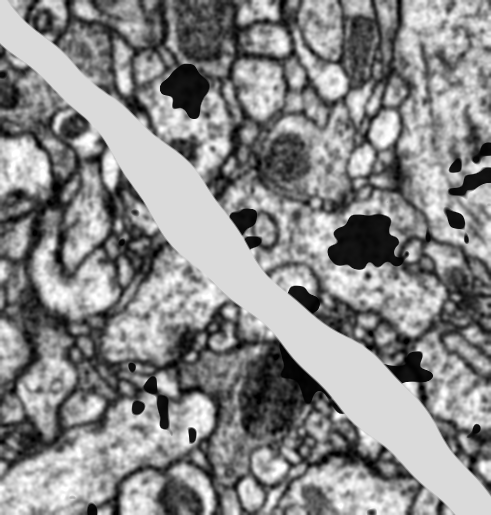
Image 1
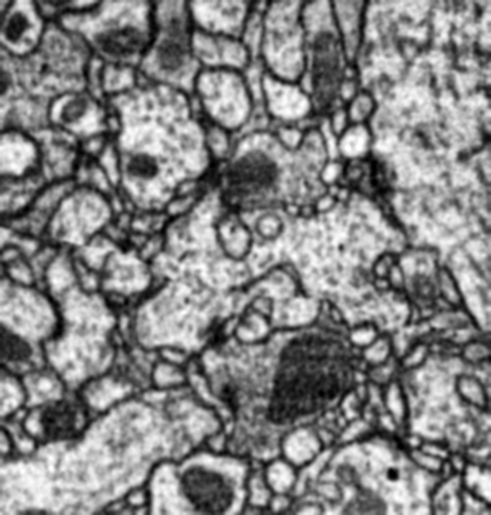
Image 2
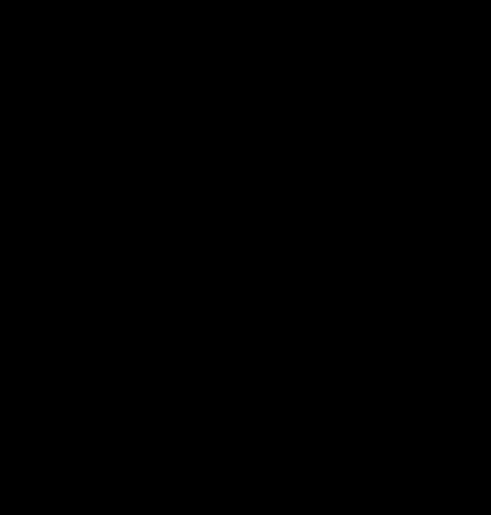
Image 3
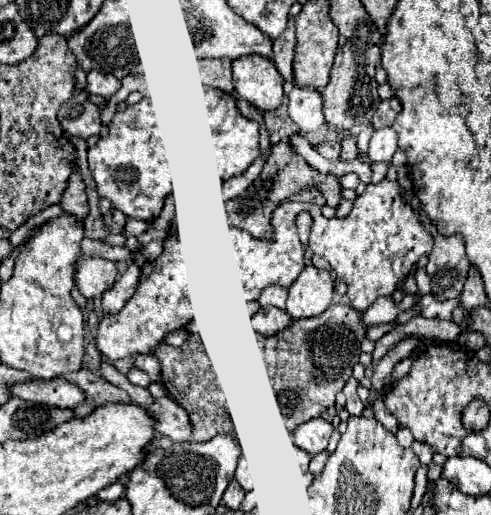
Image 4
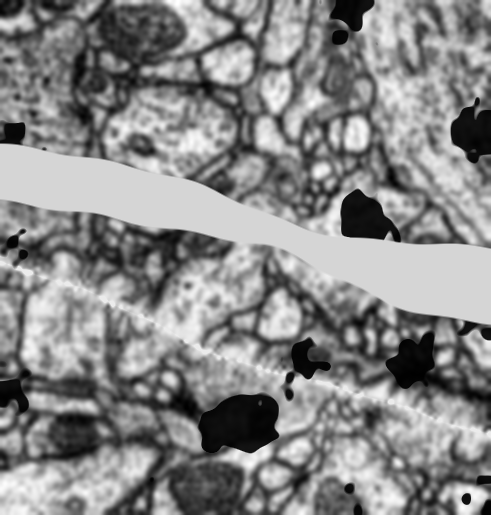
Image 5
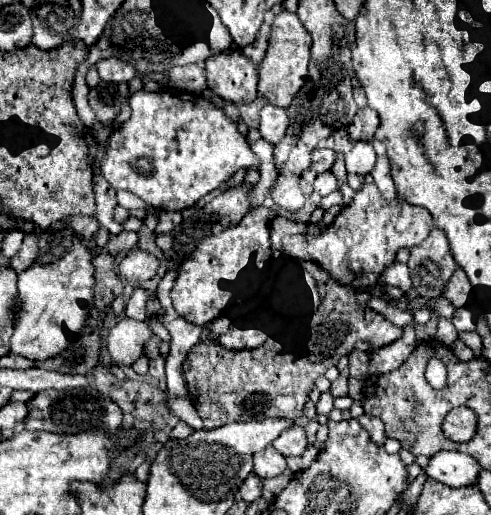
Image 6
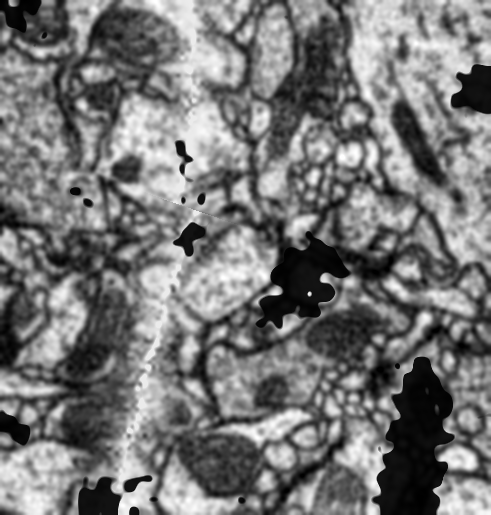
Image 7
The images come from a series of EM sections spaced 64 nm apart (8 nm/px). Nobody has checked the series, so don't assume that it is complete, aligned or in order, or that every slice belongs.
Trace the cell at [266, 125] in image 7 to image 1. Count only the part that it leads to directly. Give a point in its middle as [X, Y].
[329, 81]

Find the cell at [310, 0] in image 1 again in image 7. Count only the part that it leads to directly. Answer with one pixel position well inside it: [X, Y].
[272, 57]

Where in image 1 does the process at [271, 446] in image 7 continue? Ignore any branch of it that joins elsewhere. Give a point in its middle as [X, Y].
[251, 496]

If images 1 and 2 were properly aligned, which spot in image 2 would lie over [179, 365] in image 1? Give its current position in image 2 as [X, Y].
[205, 354]

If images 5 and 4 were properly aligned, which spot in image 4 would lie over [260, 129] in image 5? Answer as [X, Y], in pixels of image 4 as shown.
[286, 145]

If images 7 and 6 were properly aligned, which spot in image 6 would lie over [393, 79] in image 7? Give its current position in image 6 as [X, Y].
[404, 88]

